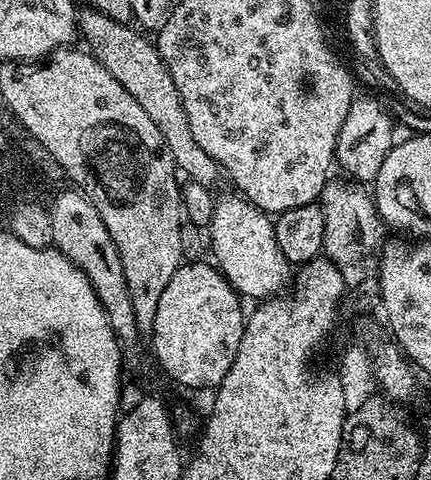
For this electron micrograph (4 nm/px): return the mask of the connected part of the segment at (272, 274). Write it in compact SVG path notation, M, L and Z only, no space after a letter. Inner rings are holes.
M230 192L227 198L219 197L214 203L208 233L210 250L215 258L213 261L243 299L265 300L275 297L283 289L281 286L291 281L292 266L276 244L271 215L252 205L247 198L234 192Z

